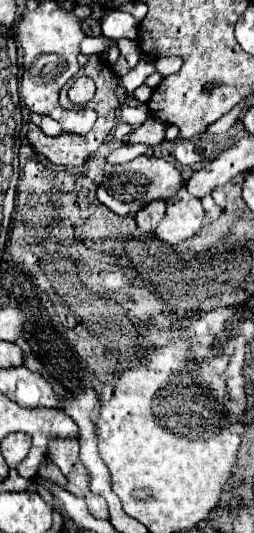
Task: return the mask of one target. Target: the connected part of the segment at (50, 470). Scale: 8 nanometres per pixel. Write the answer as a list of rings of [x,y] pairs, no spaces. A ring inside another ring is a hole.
[[[46,460],[46,464],[42,464],[42,468],[38,470],[38,476],[42,476],[42,478],[48,478],[48,480],[56,482],[56,484],[60,484],[62,488],[66,488],[66,484],[68,484],[66,476],[64,476],[64,474],[60,472],[60,468],[58,468],[56,464],[52,464],[50,460]]]

